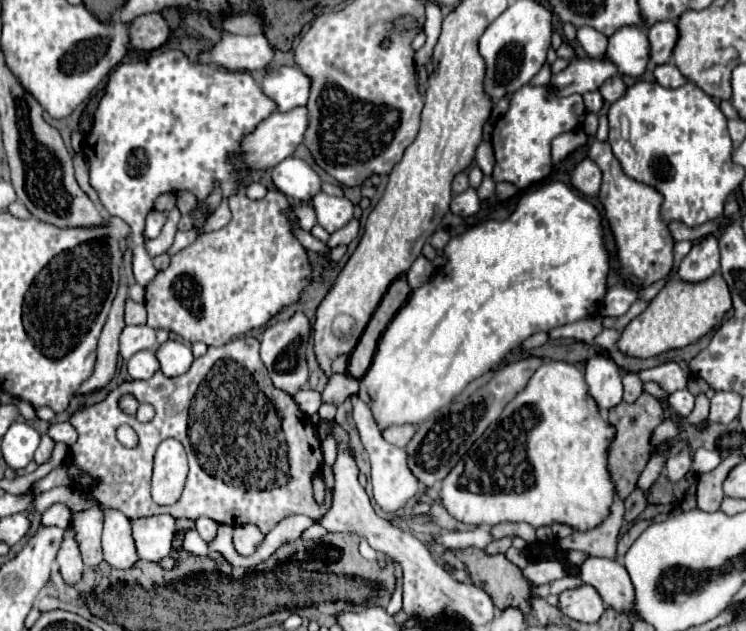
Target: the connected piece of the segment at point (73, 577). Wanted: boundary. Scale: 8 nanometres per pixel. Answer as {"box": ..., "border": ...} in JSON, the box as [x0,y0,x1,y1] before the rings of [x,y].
{"box":[56,527,84,585],"border":[[[70,527],[66,529],[66,535],[64,535],[62,547],[58,551],[56,563],[60,567],[60,575],[62,575],[62,579],[64,579],[66,585],[76,585],[82,579],[84,563],[80,559],[80,551],[78,551],[76,539],[72,537],[72,529]]]}

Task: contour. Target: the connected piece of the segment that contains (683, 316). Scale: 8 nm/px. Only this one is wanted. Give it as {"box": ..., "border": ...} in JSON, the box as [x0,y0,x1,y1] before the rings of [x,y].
{"box":[616,273,730,359],"border":[[[714,273],[712,277],[698,283],[688,283],[680,277],[674,277],[648,303],[648,307],[626,325],[616,345],[622,353],[640,359],[648,359],[670,349],[682,349],[690,343],[696,343],[710,329],[714,329],[724,319],[730,307],[730,291],[720,273]]]}

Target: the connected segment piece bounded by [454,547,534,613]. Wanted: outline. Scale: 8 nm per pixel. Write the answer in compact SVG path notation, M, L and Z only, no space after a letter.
M476 547L458 549L458 551L454 551L454 555L468 567L472 583L476 587L484 589L492 597L492 601L498 609L506 609L508 605L516 605L518 609L524 609L524 613L530 613L528 597L534 597L532 583L526 581L522 571L514 563L510 563L504 555L488 555L484 549L476 549Z

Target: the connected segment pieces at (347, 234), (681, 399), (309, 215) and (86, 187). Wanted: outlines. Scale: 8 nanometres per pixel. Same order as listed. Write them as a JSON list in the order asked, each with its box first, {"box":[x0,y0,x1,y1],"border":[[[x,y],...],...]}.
[{"box":[324,219,358,249],"border":[[[352,219],[346,227],[342,227],[342,229],[336,231],[336,233],[332,233],[330,239],[324,241],[324,243],[326,243],[328,249],[330,249],[330,247],[338,247],[338,245],[348,245],[356,235],[358,235],[358,221]]]},{"box":[668,389,694,417],"border":[[[688,389],[682,391],[674,391],[668,395],[668,405],[680,415],[680,417],[688,417],[688,413],[692,413],[694,409],[694,395]]]},{"box":[292,205,316,231],"border":[[[300,205],[300,207],[292,207],[294,215],[300,217],[300,227],[310,231],[314,225],[316,225],[316,215],[314,215],[314,209],[310,205]]]},{"box":[74,155,98,205],"border":[[[74,155],[74,171],[76,171],[76,181],[78,181],[80,189],[98,205],[98,195],[88,183],[88,163],[86,163],[86,159],[82,155]]]}]

